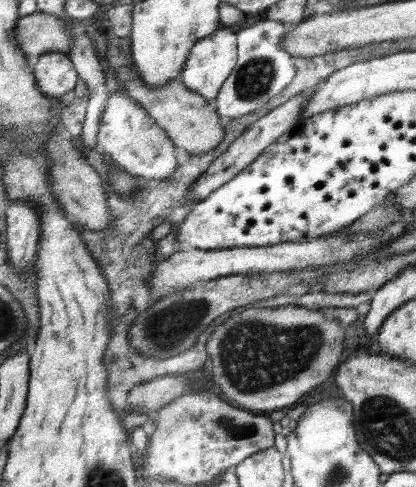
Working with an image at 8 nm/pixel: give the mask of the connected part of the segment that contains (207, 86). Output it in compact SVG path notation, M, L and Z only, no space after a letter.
M223 27L217 29L212 36L203 37L202 40L195 43L179 79L194 92L212 102L217 99L222 84L228 79L234 65L237 65L236 32L230 31L230 27Z

